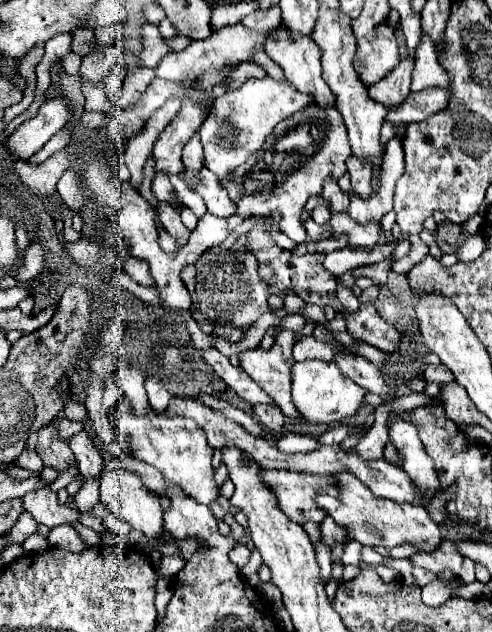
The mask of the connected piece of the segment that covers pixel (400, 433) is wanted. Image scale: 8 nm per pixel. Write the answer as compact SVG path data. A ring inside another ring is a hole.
M396 412L388 414L388 438L394 442L400 458L402 470L410 476L414 488L422 494L422 506L428 508L436 496L442 494L440 480L434 470L432 458L426 454L418 430L410 422L402 422Z

